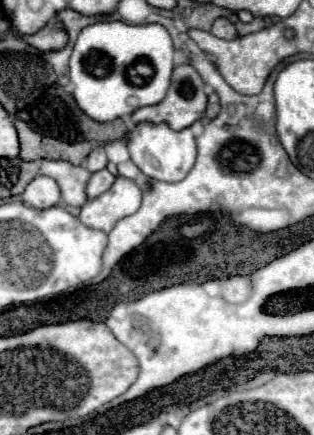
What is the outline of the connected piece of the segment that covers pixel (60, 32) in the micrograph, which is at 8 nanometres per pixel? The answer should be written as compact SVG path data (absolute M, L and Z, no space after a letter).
M51 20L41 32L21 38L37 50L61 50L67 44L67 32L55 20Z

